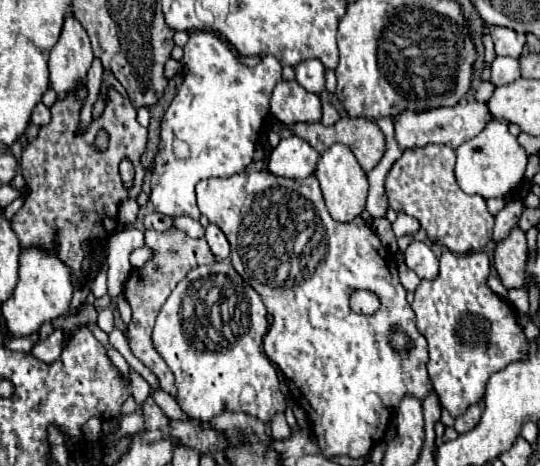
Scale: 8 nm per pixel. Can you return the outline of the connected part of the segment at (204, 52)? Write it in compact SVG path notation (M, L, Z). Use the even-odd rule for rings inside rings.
M193 31L183 53L189 73L161 121L161 143L151 173L151 203L155 211L167 217L189 215L199 219L195 185L207 177L235 175L251 165L259 129L269 115L271 91L283 77L283 67L271 55L265 55L255 67L243 65L227 39L213 31ZM177 141L187 145L187 157L177 155Z

